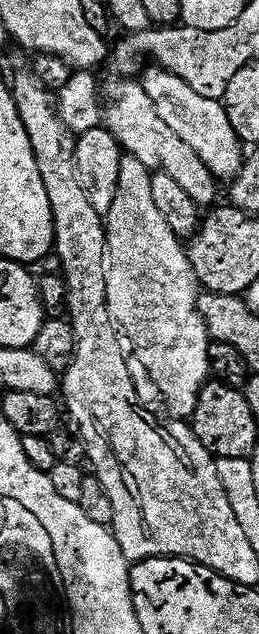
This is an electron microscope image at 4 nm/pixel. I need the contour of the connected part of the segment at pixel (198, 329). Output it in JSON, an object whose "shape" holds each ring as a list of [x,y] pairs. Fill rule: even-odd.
{"shape":[[[125,154],[119,164],[119,188],[115,188],[115,204],[104,215],[105,248],[107,251],[107,304],[113,321],[124,341],[133,345],[132,357],[149,373],[159,393],[165,397],[169,418],[192,419],[199,404],[201,389],[210,381],[209,343],[211,341],[203,316],[197,307],[199,283],[182,239],[171,232],[171,224],[163,220],[151,192],[153,174],[135,158]]]}

